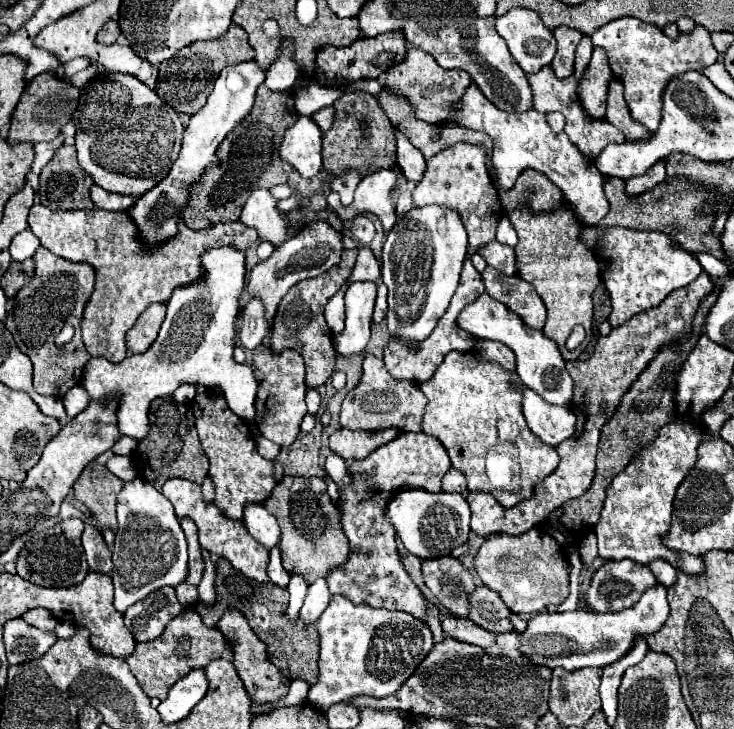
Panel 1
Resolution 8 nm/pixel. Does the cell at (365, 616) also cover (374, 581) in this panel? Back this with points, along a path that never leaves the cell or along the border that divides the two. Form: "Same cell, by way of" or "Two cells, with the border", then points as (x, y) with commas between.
Two cells, with the border (333, 595), (347, 598), (355, 605), (368, 605), (377, 609), (402, 611), (411, 614), (414, 618), (420, 619), (427, 625)

